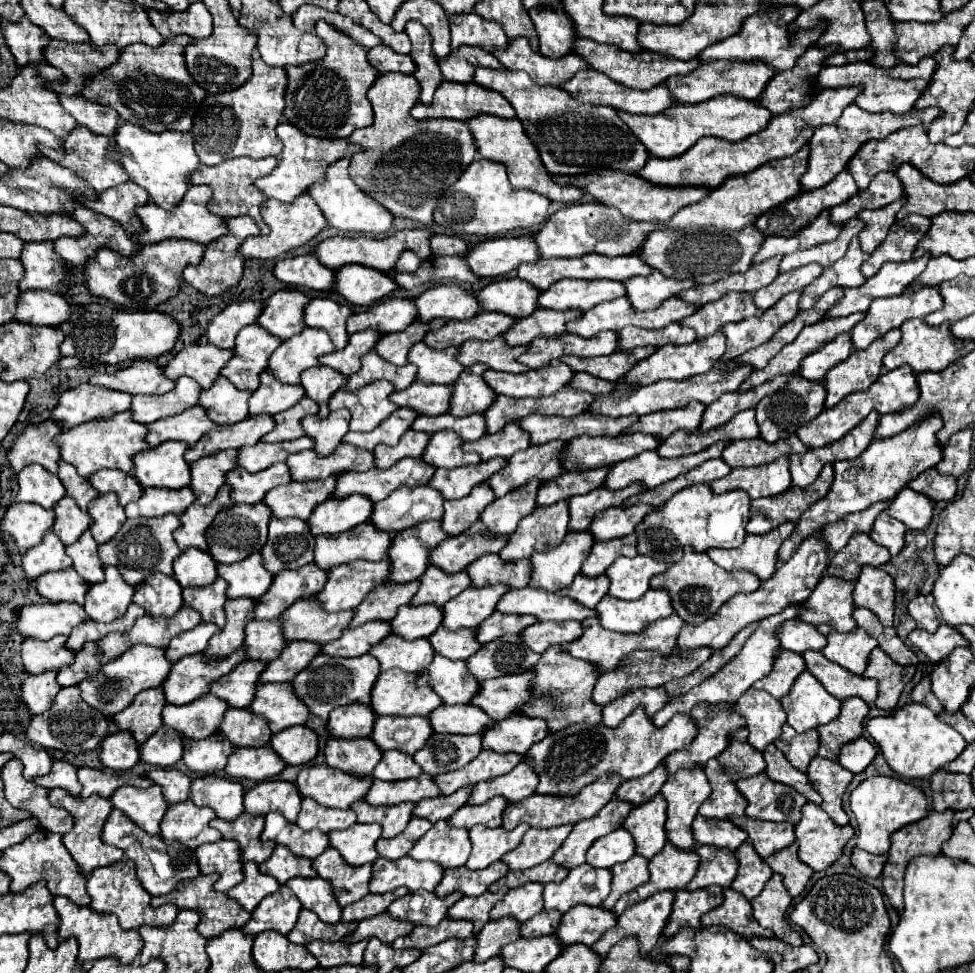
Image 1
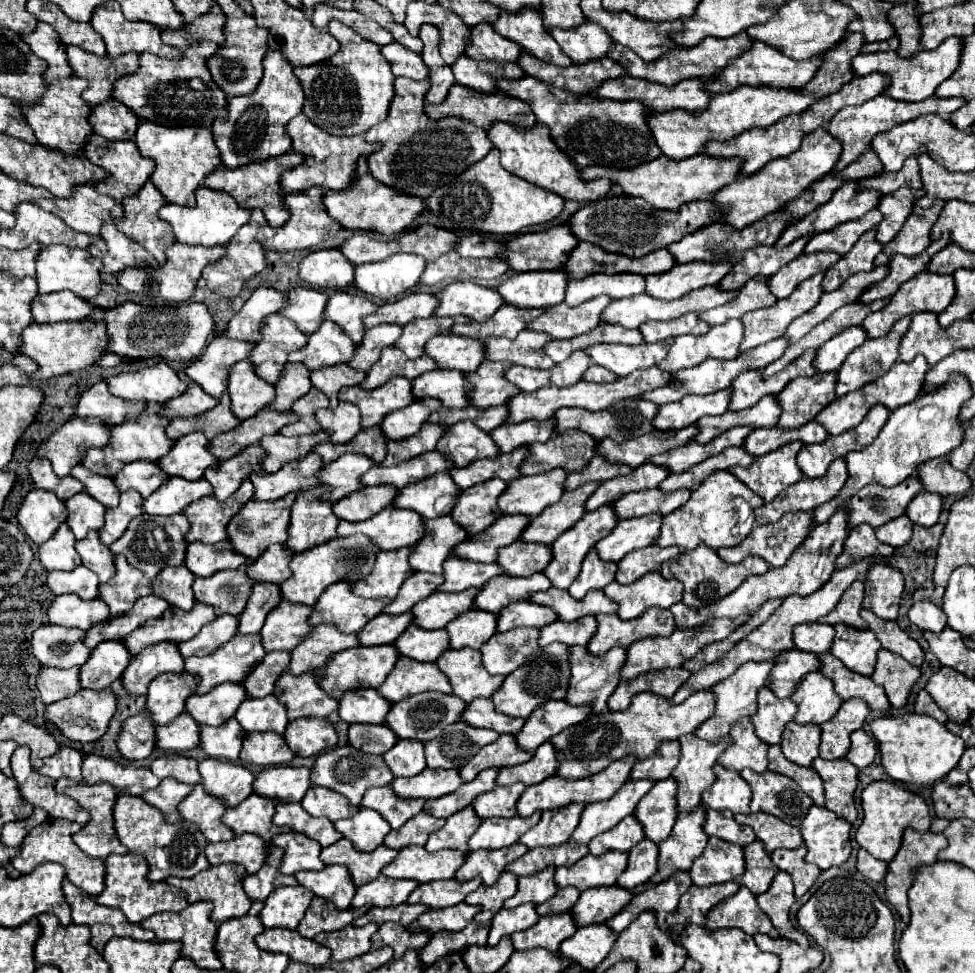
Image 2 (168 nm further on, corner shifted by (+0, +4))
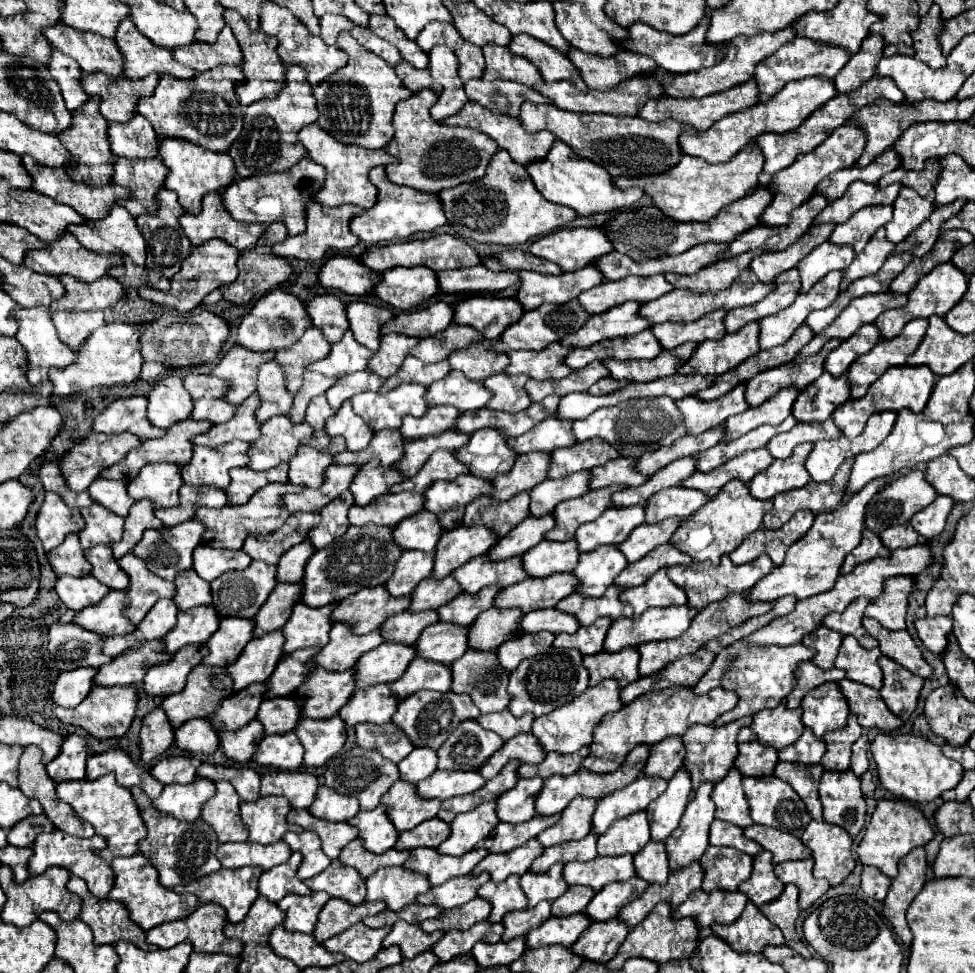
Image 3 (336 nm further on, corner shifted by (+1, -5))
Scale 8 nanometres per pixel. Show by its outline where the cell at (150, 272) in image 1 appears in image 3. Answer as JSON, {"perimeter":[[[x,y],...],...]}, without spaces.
{"perimeter":[[[209,240],[207,244],[191,250],[191,254],[183,260],[181,270],[171,278],[171,288],[167,292],[155,290],[155,288],[149,288],[149,286],[141,286],[141,288],[137,288],[137,294],[143,300],[167,304],[167,306],[171,306],[179,312],[189,312],[189,310],[197,308],[201,304],[203,296],[207,296],[211,290],[217,290],[221,284],[227,284],[227,282],[235,280],[235,276],[237,276],[237,266],[235,266],[237,256],[239,256],[237,248],[231,248],[227,242]]]}

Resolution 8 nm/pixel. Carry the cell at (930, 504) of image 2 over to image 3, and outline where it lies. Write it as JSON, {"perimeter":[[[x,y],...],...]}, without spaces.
{"perimeter":[[[937,496],[927,508],[923,508],[921,512],[917,512],[911,518],[911,526],[925,538],[935,538],[943,528],[945,528],[945,520],[947,514],[953,508],[953,500],[949,496]]]}

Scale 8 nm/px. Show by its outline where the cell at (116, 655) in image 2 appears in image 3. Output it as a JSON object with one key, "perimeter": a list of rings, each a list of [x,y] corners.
{"perimeter":[[[159,640],[143,642],[123,654],[115,656],[109,664],[99,668],[95,674],[97,686],[129,686],[139,684],[147,672],[147,668],[167,662],[169,656],[163,652],[163,644]]]}

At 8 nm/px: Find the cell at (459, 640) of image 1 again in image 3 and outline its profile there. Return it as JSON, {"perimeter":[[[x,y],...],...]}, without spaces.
{"perimeter":[[[485,610],[471,626],[469,626],[469,648],[473,650],[495,650],[505,640],[521,636],[515,632],[515,624],[519,624],[519,610]]]}

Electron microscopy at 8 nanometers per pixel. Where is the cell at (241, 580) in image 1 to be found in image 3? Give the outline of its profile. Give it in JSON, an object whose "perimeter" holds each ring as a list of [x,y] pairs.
{"perimeter":[[[303,540],[301,544],[293,546],[291,550],[287,550],[279,564],[277,564],[277,582],[287,582],[287,584],[297,584],[301,582],[301,576],[303,576],[303,568],[305,568],[305,562],[309,560],[309,556],[313,554],[315,550],[311,548],[311,544],[307,544],[307,540]]]}

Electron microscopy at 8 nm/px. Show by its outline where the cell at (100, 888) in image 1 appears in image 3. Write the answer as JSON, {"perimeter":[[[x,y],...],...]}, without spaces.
{"perimeter":[[[135,854],[131,858],[115,858],[111,862],[111,868],[115,872],[115,884],[109,892],[109,898],[121,902],[129,910],[131,922],[135,922],[145,932],[151,930],[153,926],[163,924],[163,922],[181,920],[181,918],[185,918],[187,914],[191,914],[195,910],[195,904],[197,904],[195,896],[175,894],[173,890],[163,888],[157,880],[157,870],[149,864],[149,860],[145,856]]]}

